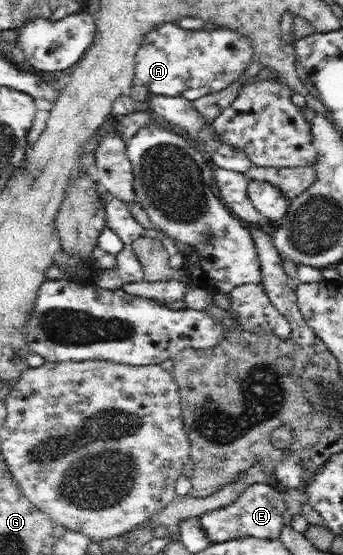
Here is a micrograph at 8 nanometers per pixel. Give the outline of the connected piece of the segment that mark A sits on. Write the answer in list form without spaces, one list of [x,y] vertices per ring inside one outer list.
[[[175,23],[152,29],[135,55],[135,81],[148,94],[182,96],[191,101],[231,87],[252,64],[252,45],[227,28],[184,30]]]

